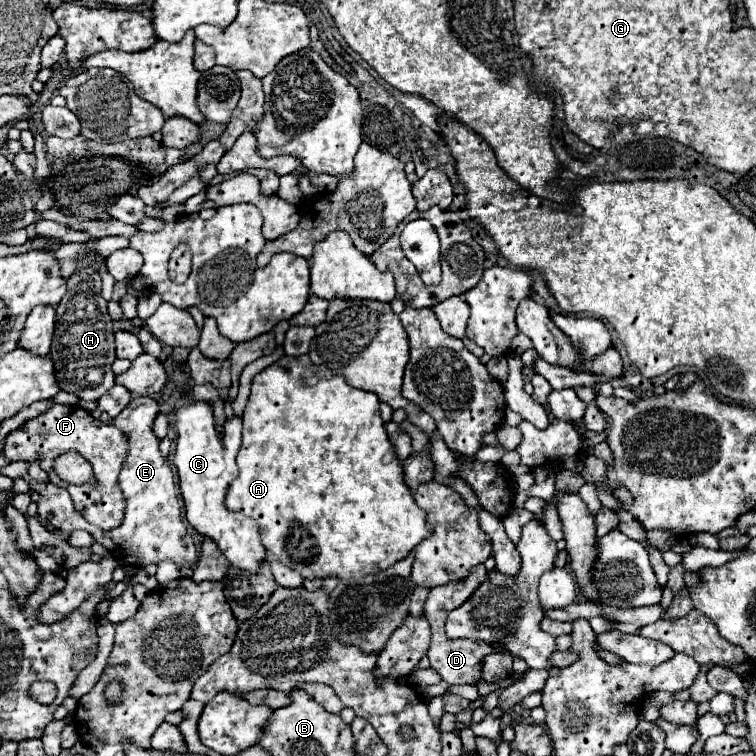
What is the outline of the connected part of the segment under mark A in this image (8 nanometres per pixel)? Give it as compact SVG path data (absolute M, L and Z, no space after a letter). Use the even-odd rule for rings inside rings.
M284 356L276 364L268 366L266 370L262 370L260 374L254 376L252 394L250 394L250 400L248 400L246 412L244 412L242 448L238 452L240 474L232 482L232 488L228 488L226 504L228 504L228 510L242 512L244 516L254 518L260 526L262 542L268 548L268 552L272 552L284 566L300 572L308 580L334 576L334 578L340 578L346 582L346 580L362 578L366 574L376 574L376 572L386 570L386 568L394 566L396 562L404 560L410 554L410 550L414 550L424 538L428 538L432 534L432 530L426 526L426 512L414 502L412 492L404 482L402 462L386 434L378 406L380 406L380 400L372 392L348 386L342 376L332 374L330 368L326 368L326 366L314 366L308 356L300 356L300 358Z

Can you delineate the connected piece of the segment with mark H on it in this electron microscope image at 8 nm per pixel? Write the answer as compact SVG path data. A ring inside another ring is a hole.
M90 254L78 262L76 272L68 278L68 290L64 294L64 300L60 300L56 308L56 330L54 330L54 342L50 358L54 362L56 372L76 372L76 370L90 370L90 368L102 368L102 380L100 382L88 382L88 380L60 380L58 386L64 392L76 394L80 400L94 402L98 400L106 390L114 386L114 372L112 362L116 360L114 352L114 322L108 316L106 300L100 296L100 274L90 268L90 260L98 254Z

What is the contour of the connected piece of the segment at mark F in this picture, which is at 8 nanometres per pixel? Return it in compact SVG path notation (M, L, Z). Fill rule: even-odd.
M52 406L42 416L28 420L22 428L10 432L4 440L6 460L10 460L10 462L18 462L18 460L34 462L40 456L42 468L46 470L48 478L54 484L60 484L62 488L66 488L70 492L76 510L90 524L100 526L104 530L118 528L124 520L124 506L126 504L124 504L124 494L118 486L118 472L122 468L126 450L128 450L128 440L124 440L124 436L120 432L116 432L116 428L112 428L112 424L104 424L104 422L96 420L88 410L84 410L80 406ZM68 450L76 450L86 462L92 464L96 486L90 486L90 484L74 486L74 484L64 482L54 472L54 460Z

